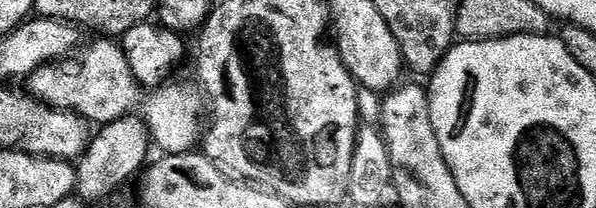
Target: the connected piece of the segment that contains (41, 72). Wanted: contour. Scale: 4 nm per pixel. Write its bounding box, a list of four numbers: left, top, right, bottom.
[27,37,141,125]

